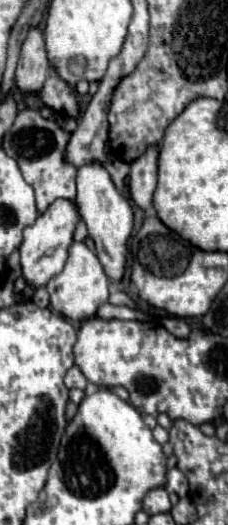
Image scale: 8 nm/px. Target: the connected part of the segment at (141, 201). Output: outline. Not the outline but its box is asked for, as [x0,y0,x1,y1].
[129,145,159,209]

